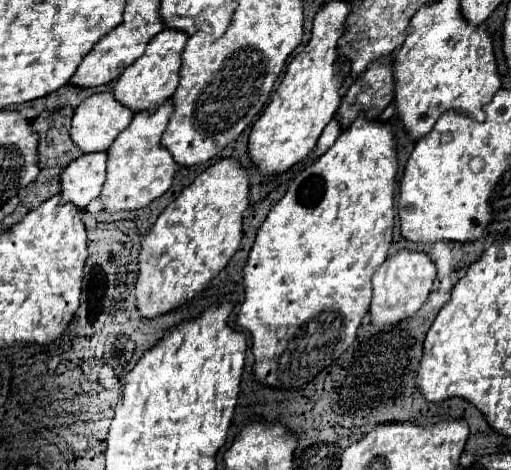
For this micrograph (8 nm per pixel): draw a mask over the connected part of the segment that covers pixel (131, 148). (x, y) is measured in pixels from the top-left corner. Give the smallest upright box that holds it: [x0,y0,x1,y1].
[102,98,176,212]

